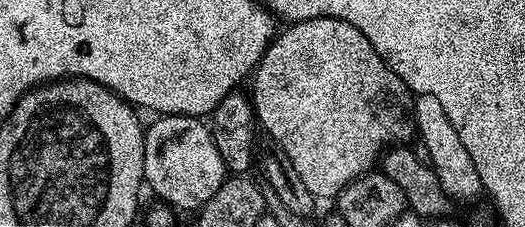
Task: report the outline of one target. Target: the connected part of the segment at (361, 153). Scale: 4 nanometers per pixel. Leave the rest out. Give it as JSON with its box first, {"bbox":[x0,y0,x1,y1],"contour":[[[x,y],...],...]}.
{"bbox":[252,18,412,200],"contour":[[[309,18],[303,22],[287,25],[285,28],[287,30],[283,34],[281,31],[271,41],[270,47],[266,49],[261,62],[258,63],[252,75],[254,112],[261,129],[263,126],[274,137],[273,145],[287,154],[288,160],[292,162],[297,175],[300,176],[301,180],[304,180],[305,187],[308,188],[314,199],[330,198],[330,200],[334,200],[337,199],[339,192],[344,187],[352,184],[352,180],[356,180],[362,174],[371,173],[387,148],[407,141],[406,137],[409,136],[410,132],[412,134],[412,91],[404,84],[404,80],[400,76],[396,76],[396,72],[392,72],[392,68],[388,68],[388,64],[378,55],[376,48],[372,48],[368,36],[364,36],[364,32],[360,32],[360,28],[356,28],[344,20]]]}

